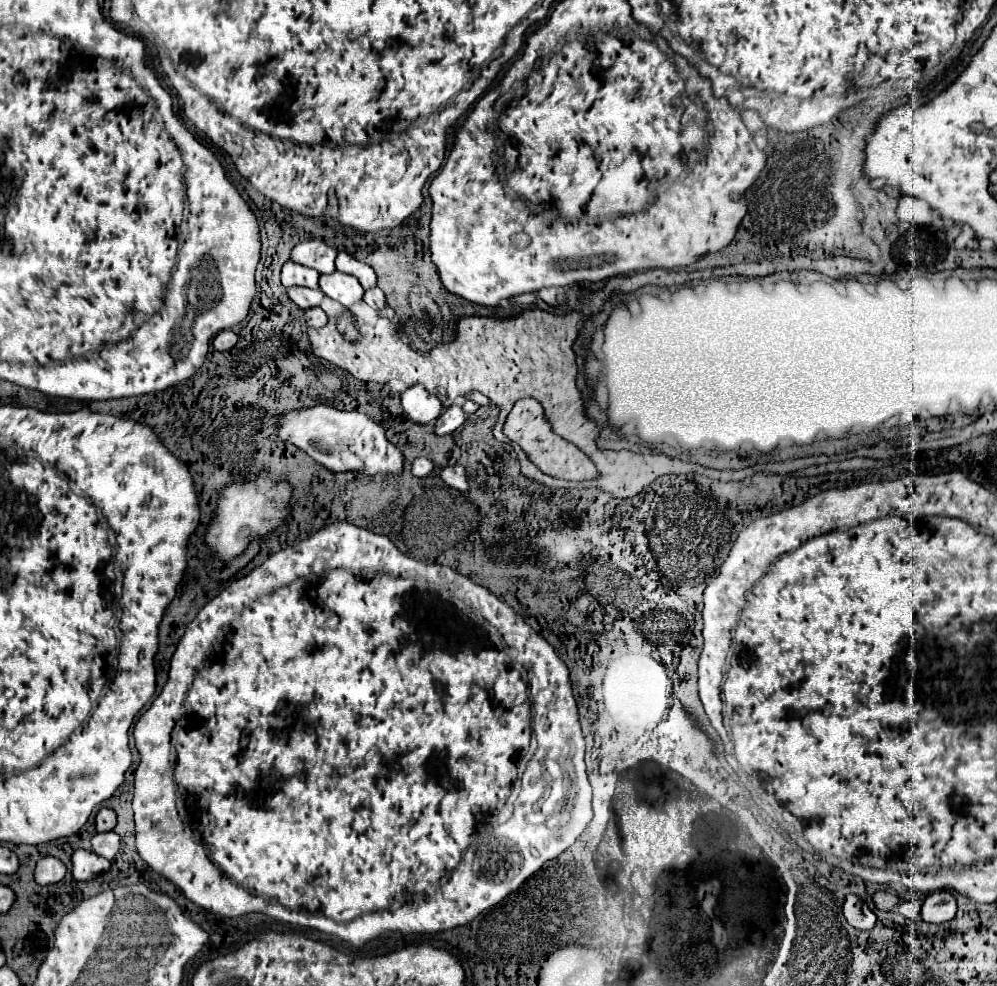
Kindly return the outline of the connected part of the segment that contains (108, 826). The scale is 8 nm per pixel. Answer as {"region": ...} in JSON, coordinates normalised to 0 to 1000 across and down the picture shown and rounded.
{"region":[[[101,820],[99,825],[97,825],[97,829],[95,829],[95,839],[97,839],[97,843],[101,845],[101,843],[111,843],[111,841],[115,841],[115,837],[117,837],[117,829],[115,829],[115,823],[113,820]]]}

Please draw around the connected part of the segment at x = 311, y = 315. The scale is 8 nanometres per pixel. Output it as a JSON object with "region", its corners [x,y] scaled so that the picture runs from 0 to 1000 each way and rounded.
{"region":[[[322,311],[308,313],[306,315],[306,326],[308,326],[310,332],[324,332],[324,328],[328,328],[328,319],[324,317]]]}

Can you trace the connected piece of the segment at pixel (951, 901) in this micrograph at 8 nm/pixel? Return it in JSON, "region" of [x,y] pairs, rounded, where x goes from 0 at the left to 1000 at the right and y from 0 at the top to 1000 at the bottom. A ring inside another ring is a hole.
{"region":[[[940,904],[928,910],[924,920],[924,932],[928,936],[948,936],[958,930],[960,916],[952,904]]]}

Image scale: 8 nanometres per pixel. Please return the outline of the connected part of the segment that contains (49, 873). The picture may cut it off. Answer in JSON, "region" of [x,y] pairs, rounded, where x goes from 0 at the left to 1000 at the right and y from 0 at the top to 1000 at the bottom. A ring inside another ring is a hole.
{"region":[[[43,869],[35,879],[35,894],[39,898],[53,898],[65,889],[65,877],[57,869]]]}

